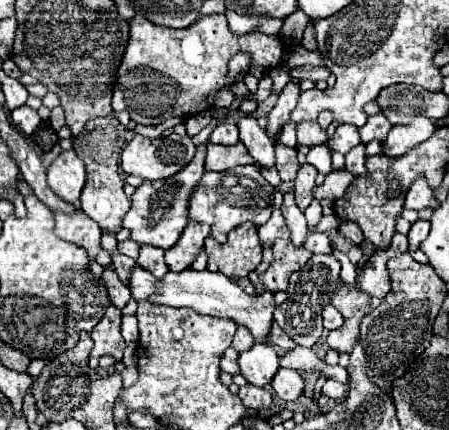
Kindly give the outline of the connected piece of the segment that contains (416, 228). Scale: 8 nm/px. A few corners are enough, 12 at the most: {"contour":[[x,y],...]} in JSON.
{"contour":[[416,221],[408,233],[408,253],[428,263],[420,243],[428,237],[430,223]]}

